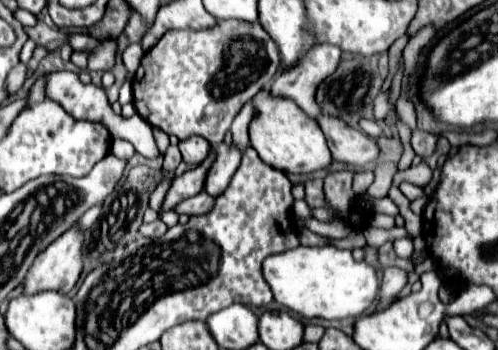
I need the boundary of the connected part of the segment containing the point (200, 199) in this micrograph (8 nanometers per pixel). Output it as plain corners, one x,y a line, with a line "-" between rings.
206,191
194,195
194,197
188,197
184,199
182,203
178,203
174,207
176,213
186,213
186,215
202,215
206,211
210,211
214,205
214,197
210,197

